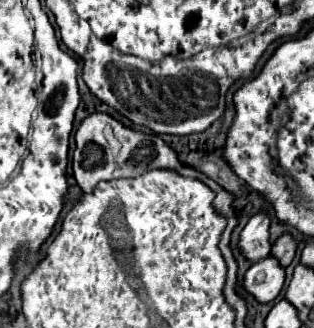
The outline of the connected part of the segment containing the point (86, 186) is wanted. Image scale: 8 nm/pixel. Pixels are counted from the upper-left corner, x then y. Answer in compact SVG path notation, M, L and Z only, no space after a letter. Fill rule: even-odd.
M92 113L86 119L82 119L76 131L76 151L72 155L72 169L80 189L90 193L102 179L134 177L134 149L138 143L138 135L140 131L126 127L108 113ZM112 135L118 141L118 145L114 145Z

